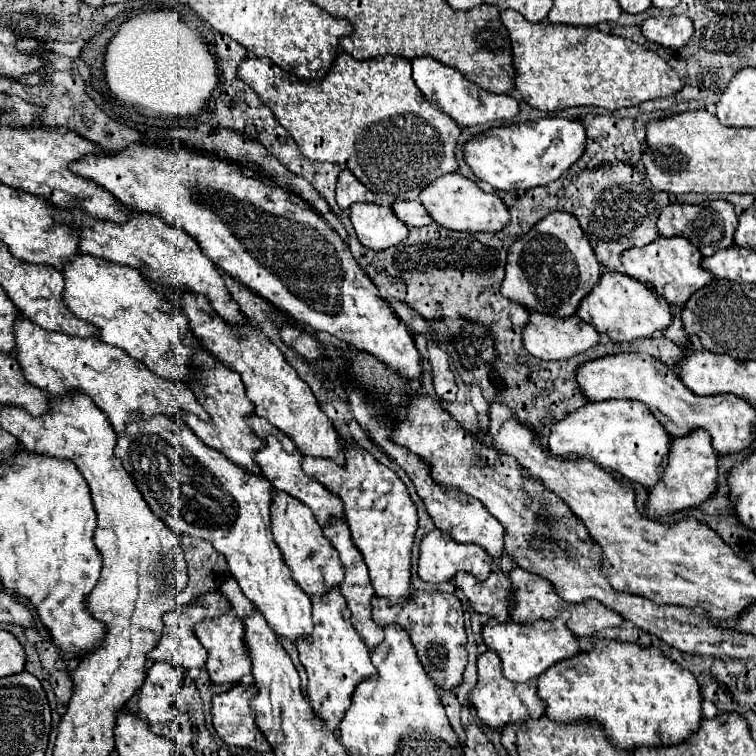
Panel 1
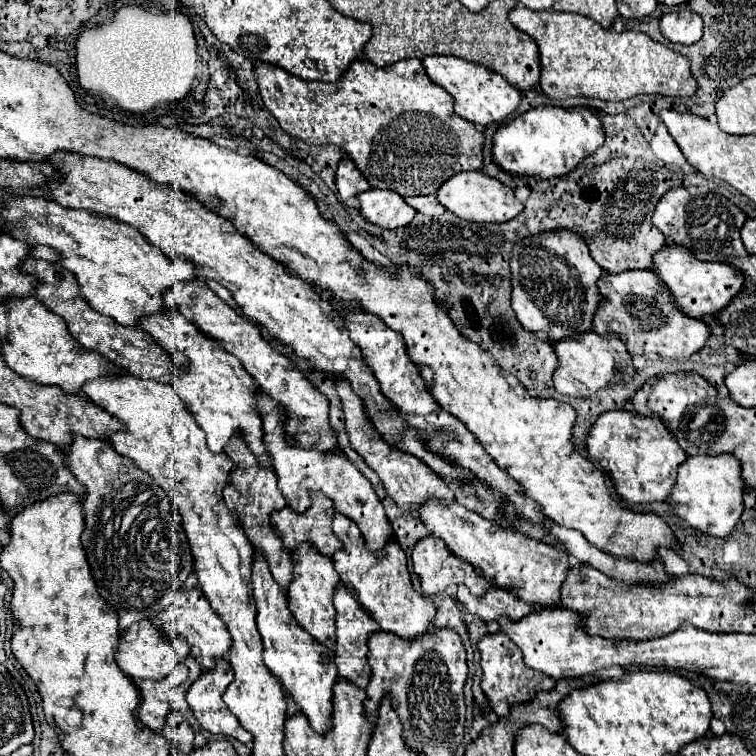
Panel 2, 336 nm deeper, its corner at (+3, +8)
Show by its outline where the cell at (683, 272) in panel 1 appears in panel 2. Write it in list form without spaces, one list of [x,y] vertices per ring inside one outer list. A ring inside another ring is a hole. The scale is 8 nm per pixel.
[[[675,243],[663,245],[653,255],[653,263],[655,263],[655,275],[669,289],[677,309],[695,319],[701,319],[703,315],[715,315],[743,289],[741,271],[737,271],[735,267],[729,267],[727,263],[699,261],[697,257],[689,255],[685,247],[677,247]]]

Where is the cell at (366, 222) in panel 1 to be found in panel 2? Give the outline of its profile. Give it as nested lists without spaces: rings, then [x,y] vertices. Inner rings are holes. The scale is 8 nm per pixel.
[[[371,189],[357,195],[359,211],[365,221],[383,227],[383,229],[399,229],[411,223],[417,211],[409,207],[401,195],[389,189]]]

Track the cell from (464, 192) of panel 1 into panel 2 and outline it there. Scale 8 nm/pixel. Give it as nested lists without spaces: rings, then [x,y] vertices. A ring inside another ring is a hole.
[[[481,171],[457,173],[447,179],[437,191],[437,201],[457,217],[477,223],[505,223],[523,211],[523,203],[515,199],[513,189]]]

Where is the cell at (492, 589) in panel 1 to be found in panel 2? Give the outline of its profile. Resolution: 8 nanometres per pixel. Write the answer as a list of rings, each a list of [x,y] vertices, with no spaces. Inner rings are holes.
[[[461,585],[457,591],[457,601],[467,611],[471,611],[473,615],[477,615],[483,621],[495,621],[501,615],[509,615],[511,619],[521,619],[533,611],[533,607],[529,603],[525,603],[517,595],[513,595],[511,591],[505,591],[499,587],[489,587],[483,597],[475,597],[469,593],[469,589],[465,585]]]

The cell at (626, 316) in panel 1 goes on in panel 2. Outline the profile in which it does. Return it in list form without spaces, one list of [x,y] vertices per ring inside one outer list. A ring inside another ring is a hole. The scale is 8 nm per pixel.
[[[623,271],[623,273],[605,273],[599,281],[599,307],[593,317],[593,331],[605,335],[615,333],[631,355],[659,355],[663,359],[687,359],[697,353],[707,337],[709,327],[701,319],[693,319],[677,307],[669,295],[665,295],[665,287],[657,283],[657,275],[653,271]],[[659,293],[659,301],[657,301]]]

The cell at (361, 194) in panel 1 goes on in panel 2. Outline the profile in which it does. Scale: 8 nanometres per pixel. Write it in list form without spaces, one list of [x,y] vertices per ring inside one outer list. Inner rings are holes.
[[[343,157],[337,169],[337,189],[343,201],[347,201],[349,197],[355,197],[361,191],[369,191],[371,185],[365,181],[365,177],[359,173],[359,169],[355,167],[355,163],[349,157]]]

